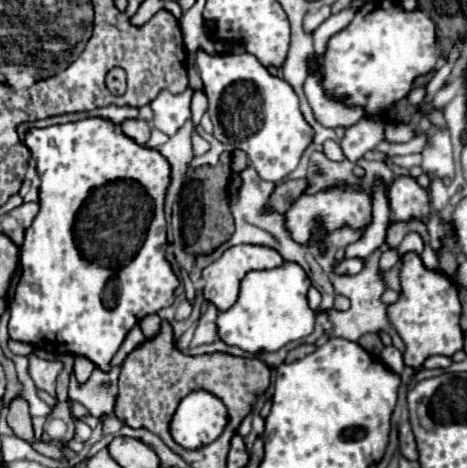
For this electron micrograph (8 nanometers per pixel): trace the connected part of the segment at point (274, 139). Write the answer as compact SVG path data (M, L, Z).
M197 50L195 62L209 98L213 134L219 142L247 152L263 180L279 184L299 164L301 154L313 142L313 128L299 110L299 98L279 76L273 76L261 62L249 54L207 54Z

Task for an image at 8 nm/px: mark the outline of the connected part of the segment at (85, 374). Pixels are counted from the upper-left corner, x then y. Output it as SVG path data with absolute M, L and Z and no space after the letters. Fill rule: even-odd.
M75 358L75 376L77 376L77 380L81 384L89 378L89 374L91 374L93 368L95 366L93 366L93 362L89 362L89 358Z

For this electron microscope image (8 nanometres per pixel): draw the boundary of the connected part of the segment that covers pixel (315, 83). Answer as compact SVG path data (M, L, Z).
M321 72L307 76L305 96L315 112L315 118L327 128L349 128L365 114L361 106L349 106L343 98L329 98L329 94L325 94L325 88L321 86Z

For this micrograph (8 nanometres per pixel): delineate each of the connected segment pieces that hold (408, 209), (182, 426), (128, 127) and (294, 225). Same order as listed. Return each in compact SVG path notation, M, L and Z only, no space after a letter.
M399 176L391 182L389 204L397 220L413 220L429 214L429 194L411 176Z
M197 390L181 400L171 420L171 434L183 448L197 450L217 440L227 420L229 416L225 404L213 394Z
M131 118L131 120L125 120L121 124L121 130L131 136L135 142L139 144L145 144L149 138L151 138L151 128L149 128L149 122L143 120L143 118Z
M331 188L315 196L303 194L285 212L285 218L287 218L287 228L291 236L301 244L309 244L317 220L323 224L321 226L323 230L335 230L343 224L349 224L351 228L365 228L371 222L371 198L363 190L339 190L339 188Z

